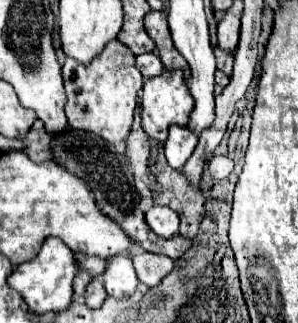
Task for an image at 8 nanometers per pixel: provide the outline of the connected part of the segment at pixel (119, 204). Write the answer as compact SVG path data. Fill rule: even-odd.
M68 128L62 134L54 134L50 138L50 148L52 148L52 158L58 166L62 166L64 170L68 170L70 174L74 174L76 178L84 180L86 186L90 188L90 192L98 198L98 208L112 218L114 222L118 222L122 226L122 230L134 238L134 242L138 246L142 246L146 252L158 252L158 254L166 254L172 260L180 258L192 244L192 240L186 240L178 234L174 234L172 238L158 238L150 226L146 226L144 214L138 208L140 204L140 196L134 188L134 180L132 180L132 172L128 166L126 156L118 154L116 148L112 144L108 144L106 140L98 138L98 136L90 136L86 132L78 132L74 128Z

